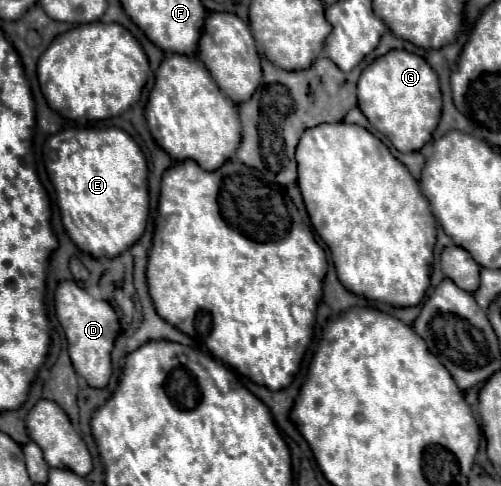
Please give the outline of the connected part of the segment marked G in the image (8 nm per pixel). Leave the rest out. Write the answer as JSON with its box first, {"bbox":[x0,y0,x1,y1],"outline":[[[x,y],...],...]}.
{"bbox":[358,49,442,153],"outline":[[[392,49],[362,71],[358,81],[358,107],[400,153],[420,151],[440,119],[442,95],[438,75],[426,59],[402,49]]]}

